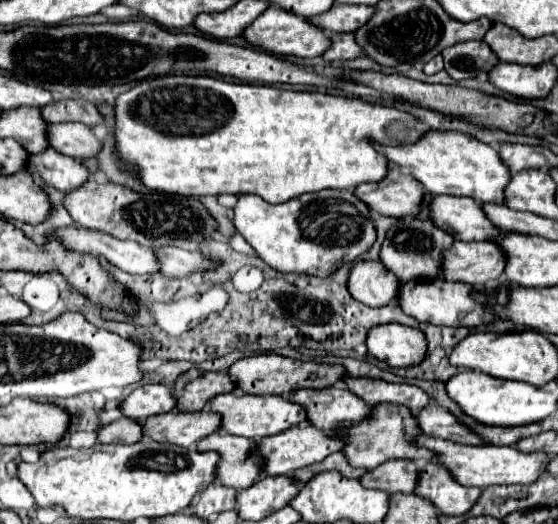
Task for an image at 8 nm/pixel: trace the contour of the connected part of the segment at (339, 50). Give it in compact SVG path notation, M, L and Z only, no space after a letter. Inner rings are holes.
M332 34L332 50L328 50L322 58L326 62L334 62L334 60L354 60L360 56L362 50L356 44L354 34Z

